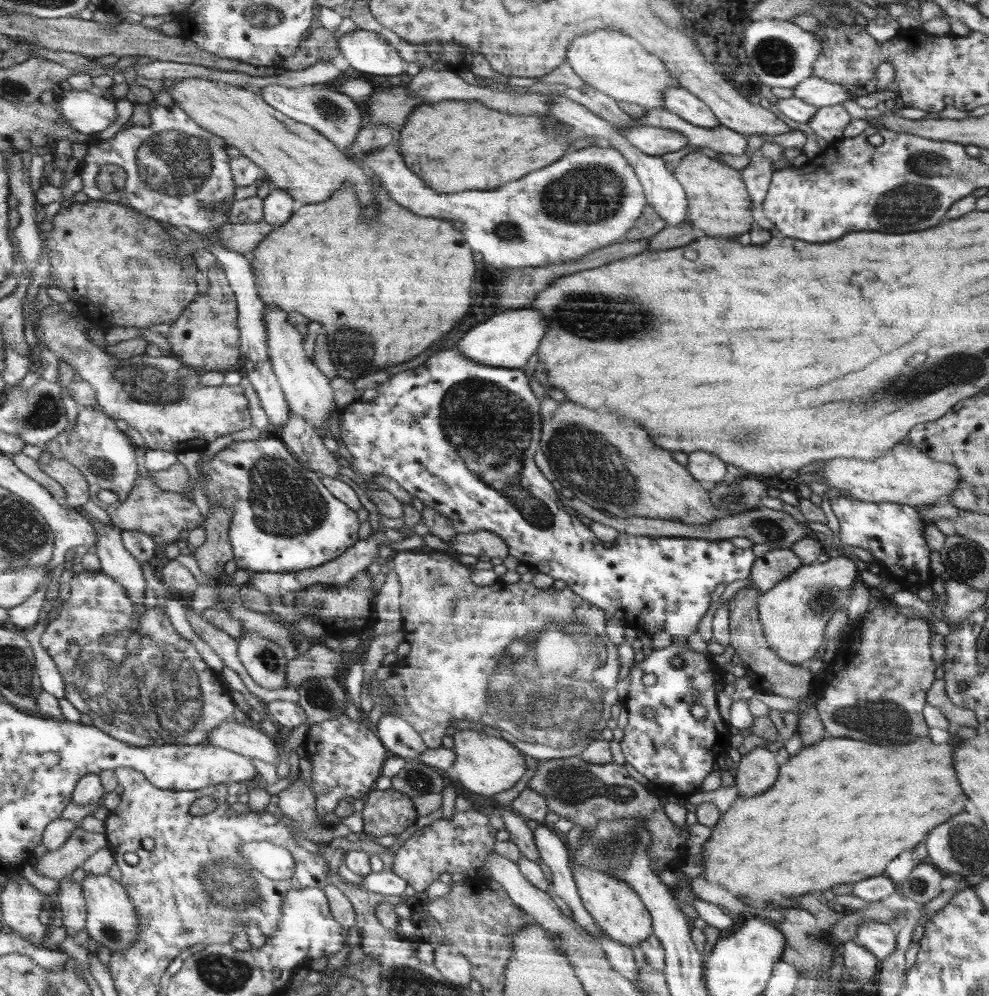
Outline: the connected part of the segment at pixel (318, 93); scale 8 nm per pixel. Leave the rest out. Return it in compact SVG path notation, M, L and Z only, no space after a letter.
M320 84L298 88L288 88L286 85L268 85L261 89L261 96L268 104L272 105L272 108L279 109L286 116L312 125L312 128L323 133L342 152L350 145L354 146L354 139L356 139L360 128L362 128L363 119L356 102L344 93L331 90Z

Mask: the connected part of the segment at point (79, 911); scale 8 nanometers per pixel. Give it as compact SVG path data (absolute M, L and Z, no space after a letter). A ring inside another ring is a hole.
M72 874L61 881L61 892L58 895L63 911L63 926L68 936L80 934L87 928L89 919L88 900L84 894L84 886L72 880Z

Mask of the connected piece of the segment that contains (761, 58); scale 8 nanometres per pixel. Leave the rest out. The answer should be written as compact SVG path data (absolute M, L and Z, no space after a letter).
M758 20L748 24L744 32L746 59L766 86L794 88L812 74L812 64L823 50L822 39L788 20Z

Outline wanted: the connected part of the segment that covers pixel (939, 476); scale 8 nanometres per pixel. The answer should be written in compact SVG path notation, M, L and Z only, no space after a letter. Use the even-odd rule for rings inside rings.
M898 443L892 447L888 453L872 459L858 460L854 458L840 458L825 461L821 470L816 470L818 475L821 475L822 482L828 484L830 488L836 488L844 494L844 497L856 498L862 502L894 502L898 504L906 504L913 507L925 504L940 504L946 501L950 493L956 489L956 483L960 483L960 473L956 472L956 468L947 463L938 463L930 460L922 450L916 448L911 443Z

